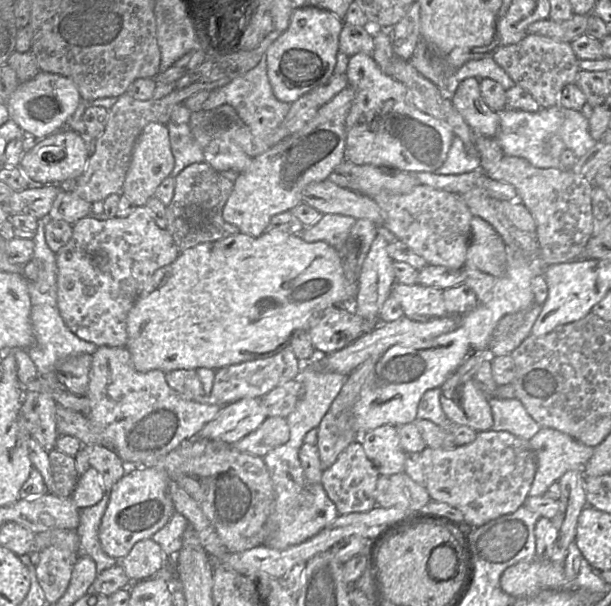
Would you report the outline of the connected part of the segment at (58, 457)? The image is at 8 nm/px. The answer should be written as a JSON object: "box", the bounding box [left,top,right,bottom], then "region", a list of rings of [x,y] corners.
{"box":[49,449,79,497],"region":[[[54,449],[49,453],[49,461],[54,481],[53,494],[58,497],[72,497],[79,479],[75,459]]]}

